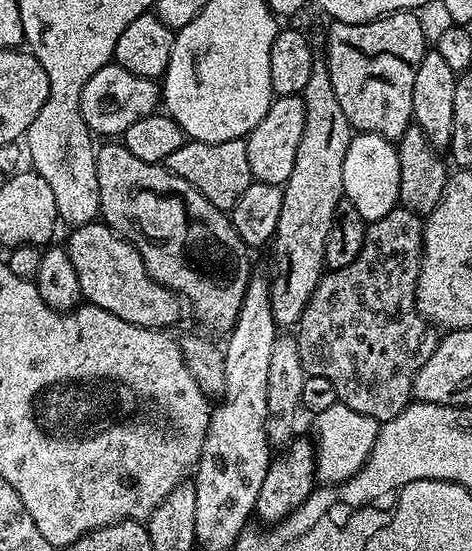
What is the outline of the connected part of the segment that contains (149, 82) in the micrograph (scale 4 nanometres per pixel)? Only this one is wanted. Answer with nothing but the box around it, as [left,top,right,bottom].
[79,63,161,139]

